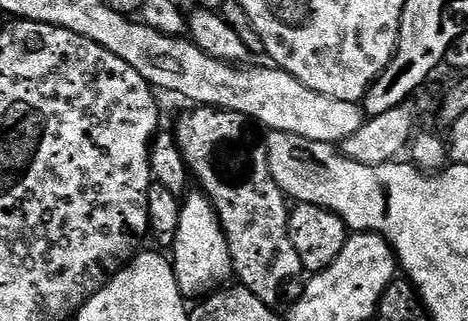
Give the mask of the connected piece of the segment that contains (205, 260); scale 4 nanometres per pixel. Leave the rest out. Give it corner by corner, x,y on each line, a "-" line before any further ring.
189,193
183,199
176,243
170,247
170,261
176,273
178,288
186,300
203,300
209,294
227,287
234,278
230,248
224,230
220,227
220,217
205,194
195,193

